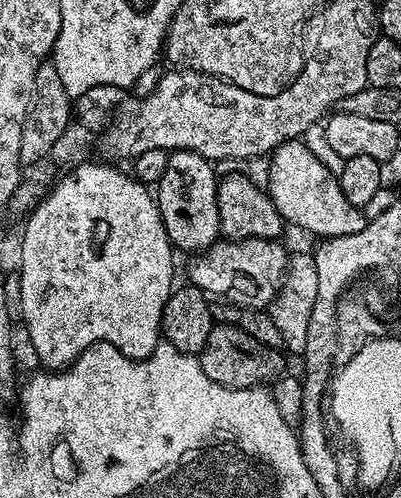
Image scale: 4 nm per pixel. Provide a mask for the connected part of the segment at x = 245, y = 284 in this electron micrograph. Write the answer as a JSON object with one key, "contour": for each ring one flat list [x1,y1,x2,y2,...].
{"contour":[[249,238,243,242,219,240,197,255,190,266,189,285,199,286,210,296,238,296,241,305,266,310,282,288,288,265,288,253,281,241,273,238]]}

